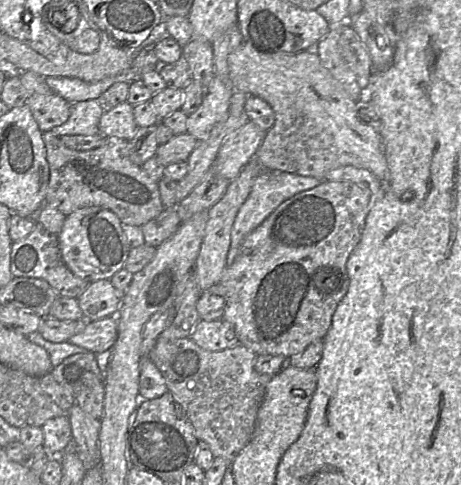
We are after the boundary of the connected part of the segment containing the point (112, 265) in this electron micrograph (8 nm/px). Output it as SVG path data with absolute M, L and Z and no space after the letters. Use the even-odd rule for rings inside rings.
M102 207L81 208L67 215L57 238L63 261L68 269L90 283L110 280L124 268L131 249L122 227L123 224L116 214Z

